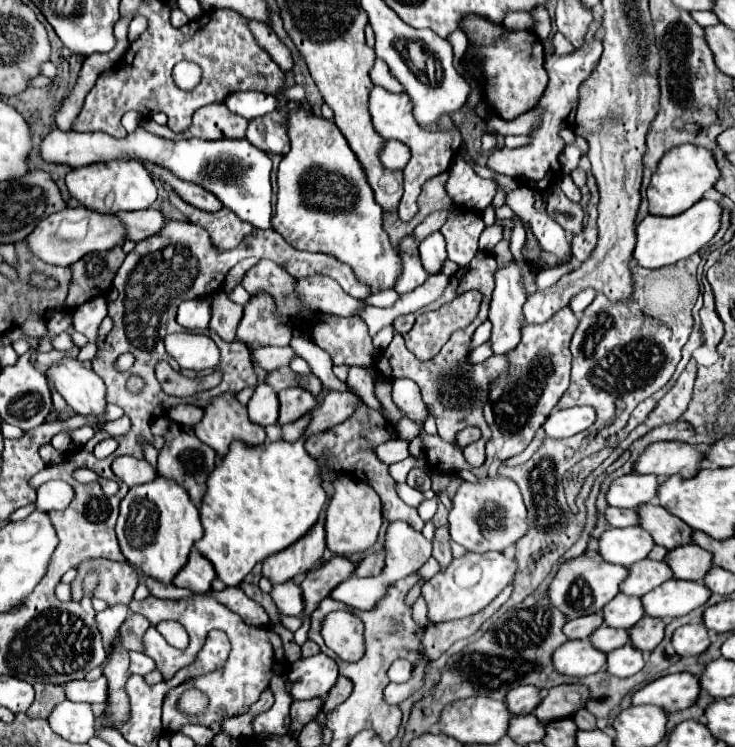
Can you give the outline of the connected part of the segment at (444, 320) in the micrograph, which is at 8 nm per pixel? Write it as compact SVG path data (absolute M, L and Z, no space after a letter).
M467 291L467 293L459 295L459 299L453 299L453 301L445 303L445 305L439 307L437 311L419 315L411 331L403 335L407 349L409 349L417 359L421 359L421 361L433 359L433 357L441 351L441 347L447 343L451 331L463 329L463 327L467 327L467 325L475 319L475 315L477 315L477 311L479 311L479 305L481 305L481 299L483 299L483 295L481 295L479 291Z

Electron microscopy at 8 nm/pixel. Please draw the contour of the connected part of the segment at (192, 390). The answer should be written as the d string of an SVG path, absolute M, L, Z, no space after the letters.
M159 361L155 373L157 373L157 379L159 379L163 391L169 393L169 395L175 395L175 397L189 397L189 395L195 395L199 391L213 389L221 381L219 371L211 373L211 375L207 375L203 379L187 379L185 375L175 371L167 361Z

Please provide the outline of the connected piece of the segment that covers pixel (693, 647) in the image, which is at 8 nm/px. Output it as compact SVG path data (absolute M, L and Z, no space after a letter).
M703 623L699 625L683 625L673 633L673 649L677 651L677 655L685 657L685 655L699 655L703 651L707 651L709 647L709 633L705 629Z

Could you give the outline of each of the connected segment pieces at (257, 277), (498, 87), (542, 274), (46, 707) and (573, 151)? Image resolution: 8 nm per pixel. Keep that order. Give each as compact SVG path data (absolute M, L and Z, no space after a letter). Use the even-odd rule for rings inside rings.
M262 259L245 273L241 285L247 289L249 295L269 293L275 299L277 313L291 319L303 309L301 301L295 299L295 282L295 278L280 265Z
M465 15L459 27L469 39L469 49L461 59L465 79L479 79L483 87L491 85L491 109L507 121L533 109L547 87L547 71L543 67L545 49L539 37L531 31L509 31L505 25L491 23L483 15ZM475 67L479 67L479 75L473 73Z
M573 261L573 263L569 263L567 267L551 267L551 269L543 269L543 271L539 271L537 281L535 281L537 291L539 291L539 289L547 289L549 285L553 285L557 279L561 279L565 273L569 273L575 265L575 261Z
M37 683L35 685L35 701L27 709L29 715L39 715L47 719L47 715L53 711L57 703L65 699L65 687L63 685L51 685L51 683Z
M569 143L565 149L563 149L563 155L559 157L561 159L561 167L563 167L563 173L569 173L571 169L575 169L579 165L579 157L581 157L581 149L577 147L577 143Z

